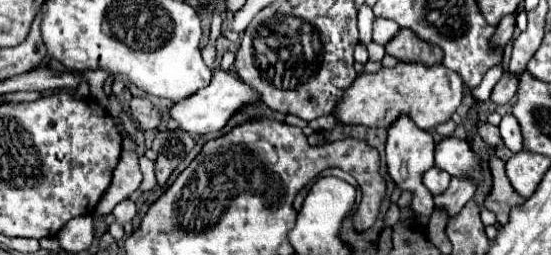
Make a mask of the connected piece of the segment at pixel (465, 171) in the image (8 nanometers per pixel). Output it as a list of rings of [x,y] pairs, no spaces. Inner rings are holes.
[[[460,137],[442,139],[436,145],[436,167],[448,171],[450,175],[468,175],[480,183],[480,159],[472,151],[470,143]]]

